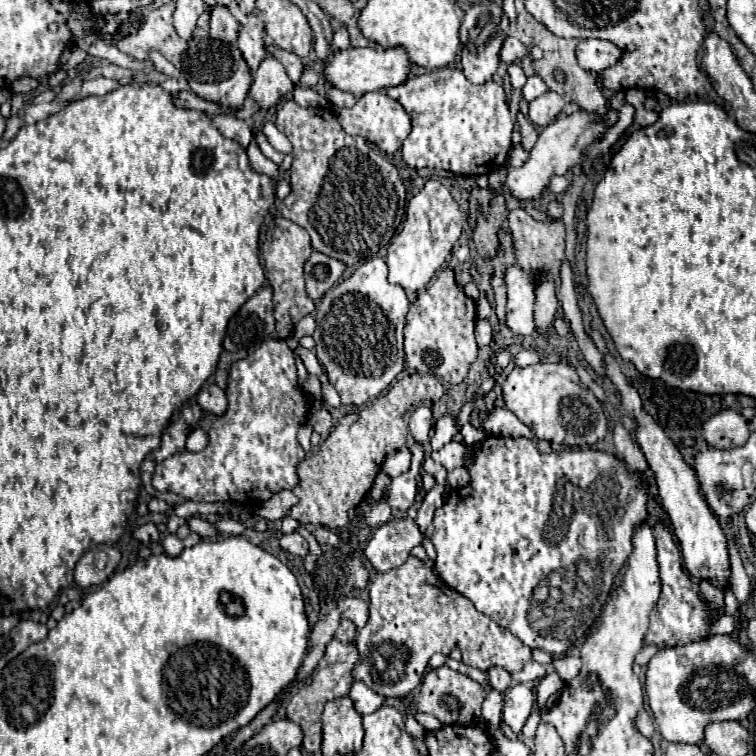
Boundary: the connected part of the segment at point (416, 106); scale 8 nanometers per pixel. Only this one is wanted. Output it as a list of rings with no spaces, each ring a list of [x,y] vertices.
[[[438,68],[434,72],[422,74],[422,76],[410,76],[404,84],[388,88],[388,96],[396,98],[404,110],[412,118],[412,132],[404,140],[402,146],[402,158],[410,168],[442,168],[454,174],[464,176],[480,176],[490,174],[502,164],[506,164],[508,150],[512,148],[512,130],[515,119],[508,110],[506,94],[502,84],[486,82],[482,86],[476,86],[466,80],[466,76],[458,68]]]

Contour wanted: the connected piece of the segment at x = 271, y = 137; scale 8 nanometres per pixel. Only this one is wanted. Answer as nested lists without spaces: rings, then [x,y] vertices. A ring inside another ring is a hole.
[[[266,122],[264,128],[262,128],[262,132],[266,134],[268,142],[270,142],[278,152],[282,152],[282,154],[290,154],[290,152],[292,152],[292,144],[290,144],[290,140],[276,128],[274,122]]]

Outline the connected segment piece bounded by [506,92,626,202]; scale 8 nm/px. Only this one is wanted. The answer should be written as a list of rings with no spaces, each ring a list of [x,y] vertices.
[[[616,92],[612,98],[610,98],[610,106],[608,106],[608,120],[604,120],[604,124],[596,124],[596,116],[588,116],[588,112],[574,112],[570,116],[560,116],[556,118],[550,126],[546,126],[538,140],[536,140],[536,146],[532,148],[530,152],[530,160],[522,166],[522,168],[512,168],[508,166],[508,176],[506,176],[506,186],[510,190],[510,194],[514,198],[518,198],[520,202],[526,202],[526,200],[536,200],[540,198],[540,194],[546,190],[548,186],[548,180],[550,176],[554,174],[566,174],[570,168],[574,168],[580,158],[582,158],[582,152],[594,142],[598,140],[606,128],[610,128],[612,124],[618,122],[618,110],[622,108],[622,104],[626,102],[626,96],[624,92]]]

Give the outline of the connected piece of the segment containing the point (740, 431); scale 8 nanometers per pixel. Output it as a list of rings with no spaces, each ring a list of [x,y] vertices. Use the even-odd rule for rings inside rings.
[[[724,410],[712,416],[702,426],[702,436],[712,448],[738,448],[740,444],[748,442],[750,430],[742,414],[734,410]]]

